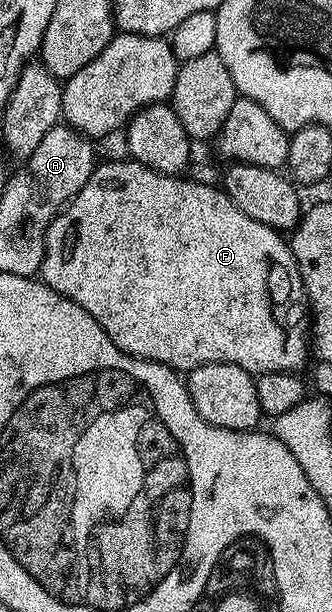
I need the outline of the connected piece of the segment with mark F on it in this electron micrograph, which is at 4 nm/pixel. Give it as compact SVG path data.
M128 157L117 159L114 163L98 162L87 183L79 189L64 210L54 217L46 229L45 252L39 275L52 291L59 292L63 297L87 309L87 313L91 313L91 317L99 321L103 333L111 337L111 341L124 355L161 363L178 373L188 373L208 363L239 365L239 369L247 369L254 377L276 371L297 373L311 359L311 312L305 286L288 242L267 225L247 217L247 213L233 204L231 197L227 197L220 186L208 187L194 183L188 177L164 175L155 169L147 169L142 163Z

